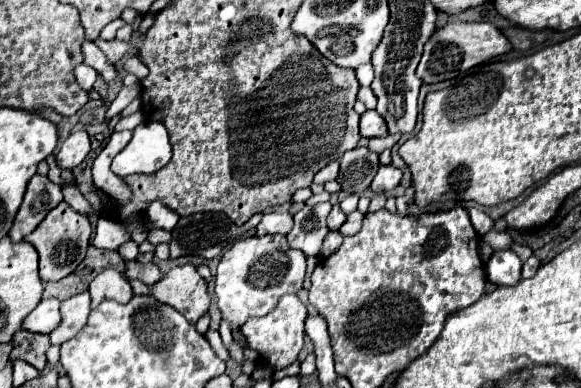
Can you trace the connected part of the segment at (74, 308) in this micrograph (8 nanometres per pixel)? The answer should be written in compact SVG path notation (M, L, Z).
M82 292L64 300L60 304L60 314L62 314L62 322L54 332L50 332L52 344L58 344L58 346L70 340L72 336L76 336L80 328L86 324L90 314L90 294Z

